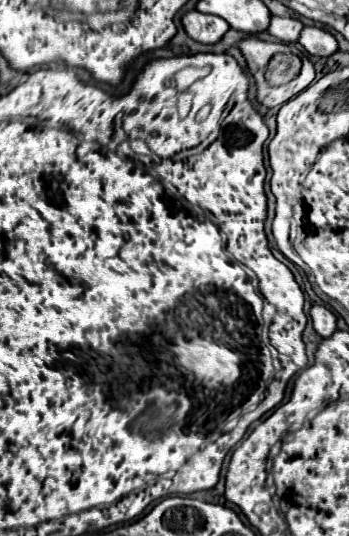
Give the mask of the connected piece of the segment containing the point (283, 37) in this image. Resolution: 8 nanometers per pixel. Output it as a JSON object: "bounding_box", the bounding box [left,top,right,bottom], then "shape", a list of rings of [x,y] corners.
{"bounding_box":[268,17,304,43],"shape":[[[272,17],[268,33],[274,35],[278,41],[296,43],[298,41],[298,33],[302,33],[302,27],[304,25],[300,21],[294,21],[292,17]]]}

